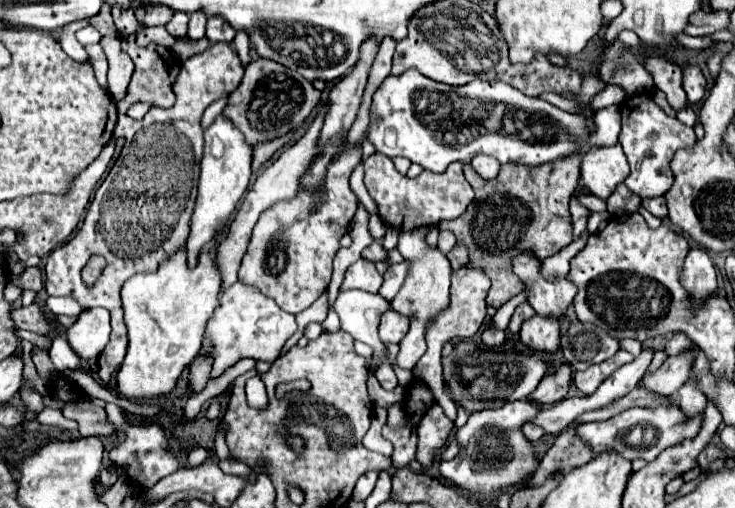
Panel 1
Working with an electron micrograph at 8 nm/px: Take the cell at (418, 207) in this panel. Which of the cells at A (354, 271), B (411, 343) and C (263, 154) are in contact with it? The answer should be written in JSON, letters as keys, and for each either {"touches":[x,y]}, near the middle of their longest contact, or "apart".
{"A":"apart","B":{"touches":[414,229]},"C":"apart"}

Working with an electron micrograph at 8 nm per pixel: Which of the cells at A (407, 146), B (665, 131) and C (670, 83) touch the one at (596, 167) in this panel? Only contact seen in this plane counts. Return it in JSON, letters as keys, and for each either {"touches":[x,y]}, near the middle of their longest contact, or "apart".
{"A":{"touches":[599,147]},"B":{"touches":[627,162]},"C":"apart"}

